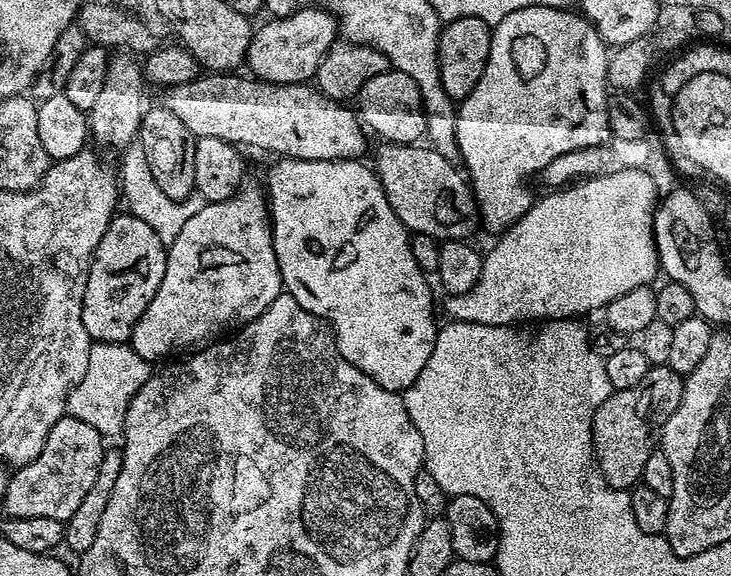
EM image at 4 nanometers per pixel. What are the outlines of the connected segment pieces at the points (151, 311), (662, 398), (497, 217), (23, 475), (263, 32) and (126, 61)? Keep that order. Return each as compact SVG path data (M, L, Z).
M245 183L225 200L201 203L198 214L182 226L178 238L167 245L166 274L146 306L146 314L138 318L130 341L132 348L149 362L163 361L175 348L192 350L223 337L229 330L249 324L282 295L280 267L272 245L272 221L270 204L265 193L256 184Z
M667 366L649 367L646 378L638 382L638 386L630 386L630 390L615 390L612 395L598 406L592 419L592 447L596 453L596 463L600 475L606 478L606 483L612 488L631 489L641 483L640 475L646 470L646 461L650 454L657 451L660 444L660 434L664 431L666 422L674 410L678 410L678 402L682 402L682 390L685 377Z
M526 6L522 10L514 10L514 14L506 14L502 22L498 22L492 28L492 41L490 42L490 54L486 70L482 70L482 78L478 78L478 86L470 90L466 99L459 101L456 108L456 141L460 151L459 163L470 181L472 193L476 195L476 205L480 207L480 218L483 227L488 227L493 234L499 234L508 228L526 210L530 210L534 193L528 189L527 180L535 172L548 168L559 156L571 157L572 153L579 152L582 148L596 147L609 139L608 130L608 102L610 89L608 87L608 57L609 45L600 36L599 30L588 20L588 17L579 11L572 12L568 8L551 8L550 6Z
M65 415L50 430L42 454L29 464L19 465L9 475L6 498L2 502L5 513L14 518L54 518L67 521L74 510L90 494L94 478L98 478L98 466L106 451L105 437L94 426L86 426L78 418Z
M301 6L294 14L265 21L261 28L257 27L253 31L246 57L247 71L255 79L269 80L272 84L302 84L311 81L324 55L337 43L338 25L335 16L320 6Z
M128 50L117 51L107 61L102 90L98 90L97 96L94 97L94 106L86 114L90 140L93 145L97 144L95 145L97 149L122 150L137 139L140 123L146 111L144 88L146 89L146 81L142 73L141 61Z

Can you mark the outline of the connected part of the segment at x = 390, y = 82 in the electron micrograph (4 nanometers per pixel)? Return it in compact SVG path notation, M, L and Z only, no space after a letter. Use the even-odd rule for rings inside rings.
M389 70L370 78L370 82L366 82L354 97L354 108L361 125L369 133L377 132L381 141L390 144L420 144L425 139L424 99L418 86L414 86L414 78L410 78L410 74Z

